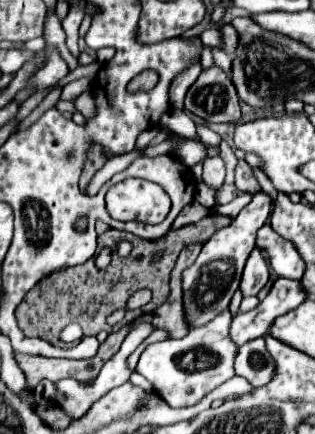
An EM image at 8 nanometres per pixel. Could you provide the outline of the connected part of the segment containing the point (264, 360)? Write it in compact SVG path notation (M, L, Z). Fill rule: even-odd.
M252 340L252 342L246 342L244 346L240 346L240 354L236 356L236 374L246 378L256 388L266 386L272 380L272 376L276 374L276 364L274 364L272 356L268 354L264 340Z

